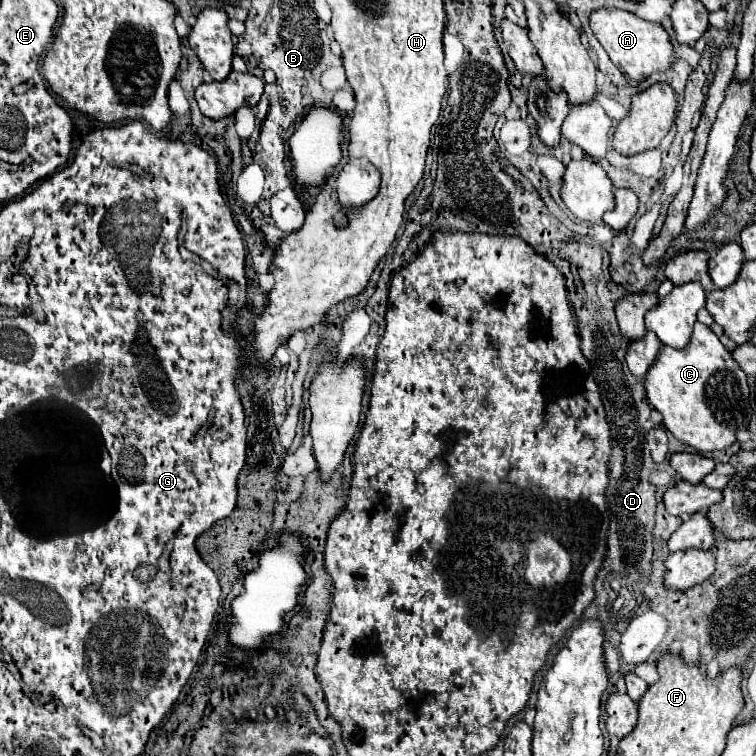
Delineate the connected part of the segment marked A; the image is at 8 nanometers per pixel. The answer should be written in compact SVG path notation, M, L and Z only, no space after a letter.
M598 8L590 14L590 28L602 44L602 48L608 52L610 60L620 68L620 72L628 78L632 86L638 86L652 72L668 70L674 62L674 50L666 30L660 24L642 20L632 12L618 8Z

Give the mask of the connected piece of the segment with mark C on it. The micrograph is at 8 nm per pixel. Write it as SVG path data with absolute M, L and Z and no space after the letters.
M700 322L694 324L690 342L684 348L660 348L644 376L644 390L652 408L662 414L666 430L682 444L702 454L724 450L734 444L736 432L748 428L754 412L746 374L722 346L718 336Z

